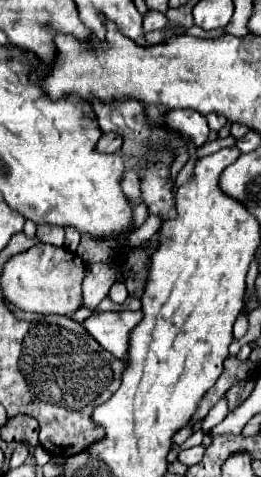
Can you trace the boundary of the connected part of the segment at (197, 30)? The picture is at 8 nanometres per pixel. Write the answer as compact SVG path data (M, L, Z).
M194 25L193 27L187 29L187 34L199 37L199 38L217 38L222 36L225 33L225 28L219 28L211 31L205 31L200 27Z

